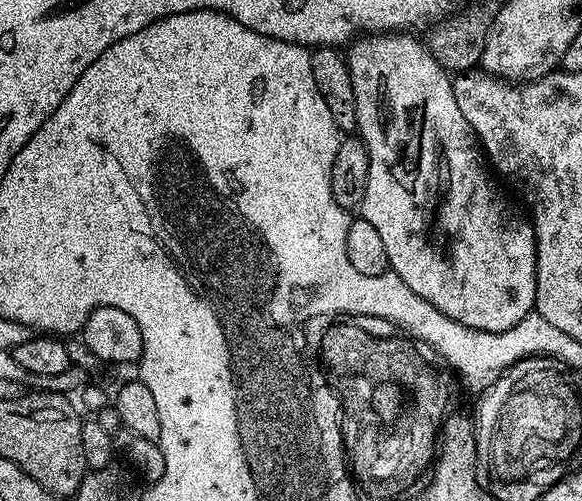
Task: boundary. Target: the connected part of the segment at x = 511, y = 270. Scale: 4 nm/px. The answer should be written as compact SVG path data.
M393 31L390 33L369 33L360 35L355 38L347 46L346 56L348 59L348 70L350 71L350 83L354 83L354 103L358 103L358 123L356 128L358 136L364 142L366 151L370 155L370 175L366 175L366 195L361 199L358 206L359 216L366 219L366 223L372 224L378 231L378 236L382 238L382 243L386 247L386 259L391 272L398 275L398 279L402 279L402 283L406 283L406 287L410 287L410 291L414 291L414 295L422 295L422 299L426 299L426 303L434 303L434 307L438 307L438 311L442 311L442 315L446 315L450 319L454 319L458 323L462 323L466 327L474 327L478 331L490 331L491 333L501 333L510 327L514 327L518 323L522 323L522 319L526 319L528 313L533 312L536 307L536 232L532 226L531 220L523 212L515 213L510 206L504 202L504 197L500 194L498 186L492 182L493 174L490 172L489 162L486 160L486 154L481 146L480 140L476 138L476 132L470 127L470 123L466 123L466 115L462 115L462 111L458 107L458 99L454 99L454 87L452 86L453 78L450 76L449 70L438 63L438 59L434 59L431 49L423 40L419 41L419 36L411 35L406 31Z

